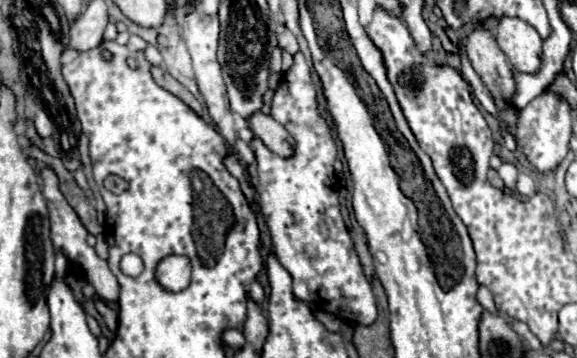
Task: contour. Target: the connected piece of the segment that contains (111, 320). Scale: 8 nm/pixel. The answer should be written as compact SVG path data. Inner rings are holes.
M94 299L94 305L96 305L96 309L98 309L98 313L102 315L102 319L104 319L104 323L106 323L106 327L112 331L112 333L116 333L116 327L118 327L118 313L112 309L112 307L108 307L102 299Z

